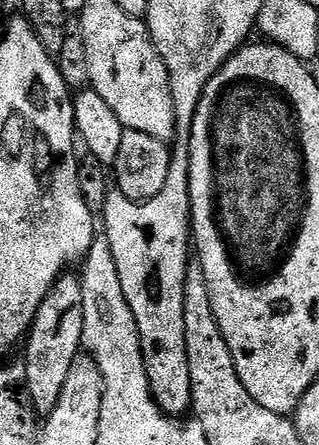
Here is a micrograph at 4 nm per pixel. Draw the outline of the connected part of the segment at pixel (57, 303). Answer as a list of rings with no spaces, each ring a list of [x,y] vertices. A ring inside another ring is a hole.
[[[47,298],[39,308],[35,320],[26,336],[24,347],[24,383],[26,391],[35,411],[40,416],[46,416],[55,408],[61,396],[61,390],[65,386],[66,377],[69,375],[73,361],[81,353],[80,344],[83,345],[84,314],[80,302],[70,308],[66,300],[54,300]]]

